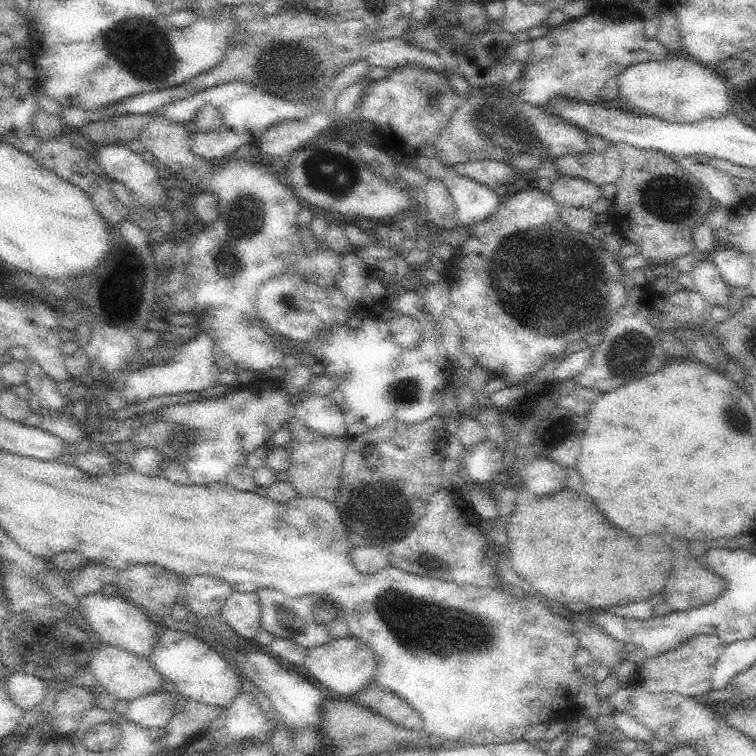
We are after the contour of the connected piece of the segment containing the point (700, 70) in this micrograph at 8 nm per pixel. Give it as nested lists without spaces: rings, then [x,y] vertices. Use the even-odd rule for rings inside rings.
[[[670,55],[664,62],[636,63],[620,73],[619,98],[639,113],[673,123],[697,123],[733,112],[728,84],[719,72],[687,55]]]

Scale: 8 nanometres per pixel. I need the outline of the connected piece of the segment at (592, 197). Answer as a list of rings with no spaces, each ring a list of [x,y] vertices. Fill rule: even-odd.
[[[560,175],[549,192],[558,205],[590,209],[600,198],[602,190],[596,184],[578,177]]]

